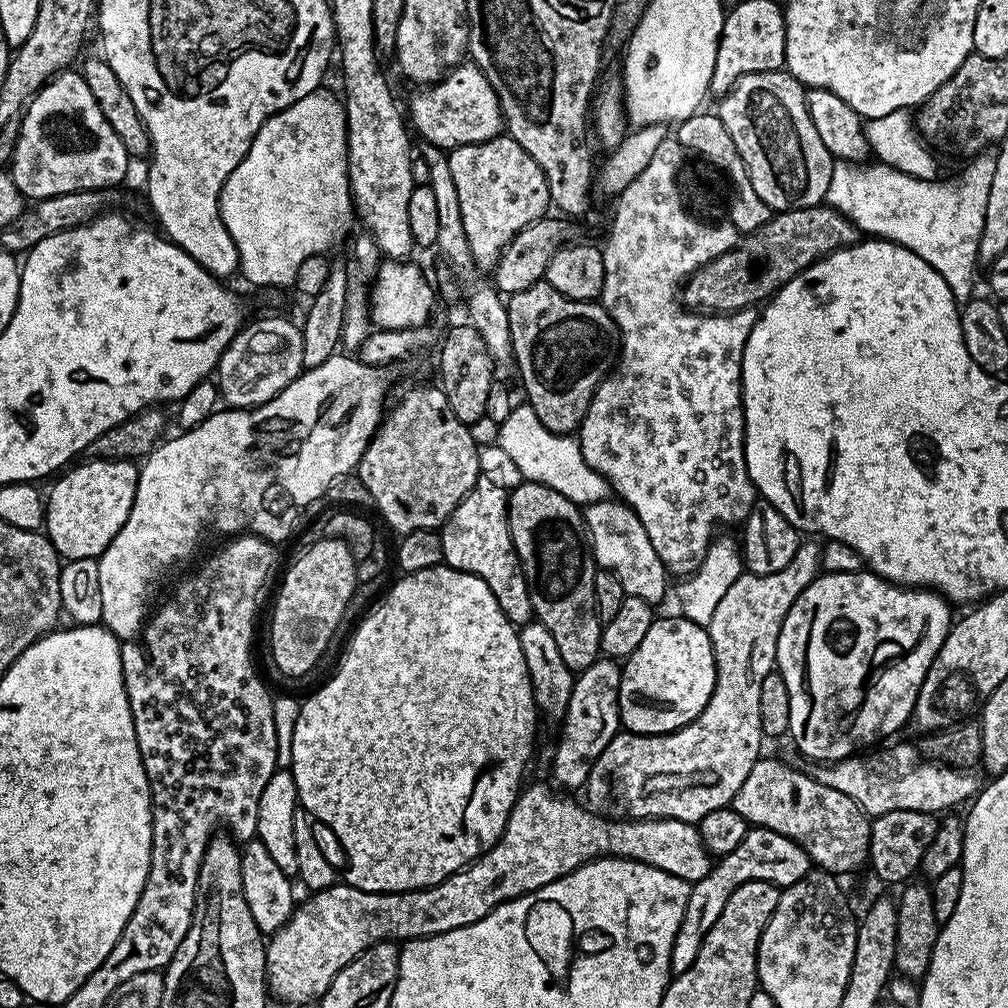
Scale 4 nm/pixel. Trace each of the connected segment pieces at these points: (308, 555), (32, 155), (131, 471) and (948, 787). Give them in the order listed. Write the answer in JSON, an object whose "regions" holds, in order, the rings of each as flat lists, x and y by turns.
{"regions":[[[327,538,317,539,299,554,301,556,289,566,276,596,276,605,272,608,272,660,284,676,307,677,313,666,329,651,331,639,345,623,346,606,357,586,357,561,343,542]],[[65,70,43,84,24,109,18,138,12,151,10,175,14,187,29,201,35,202,54,198,54,194,116,188,128,172,128,163,130,157,126,146,122,146,122,138,114,134,114,126,110,126,110,122,106,122,106,117,102,115,102,110,98,110,98,102,94,94,90,94,90,86,86,86,83,75,76,70]],[[88,458,85,461,85,464,77,463,72,466,77,466,77,468,69,467,59,477,61,480,53,486,52,493,47,493,46,496,46,535,50,543,55,546,56,553,65,561,81,560,82,558,95,560,104,553,106,546,110,546,110,542,114,542,118,530,122,530,122,526,134,506,136,483,140,477,139,467,130,460]],[[915,743,896,744,893,748,884,748,881,752,868,750,863,754,853,754,844,760,832,763,820,762,811,769,810,775,822,786,830,786,834,790,846,794,846,798,854,798,856,805,870,818,890,814,890,810,918,810,919,812,931,812,933,814,944,814,955,804,971,801,979,793,982,784,976,781,976,772,962,768,950,768,946,764,938,764,935,760,925,760,920,755,920,749]]]}

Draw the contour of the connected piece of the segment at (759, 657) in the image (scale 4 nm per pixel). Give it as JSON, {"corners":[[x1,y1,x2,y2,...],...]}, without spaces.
{"corners":[[812,538,805,539,794,558,790,558,790,562,774,574,759,576,747,570,741,572,734,586,726,590,722,602,718,602,714,618,710,618,706,626,716,663,716,685,710,702,706,702,698,718,676,732,667,732,661,736,643,736,627,730,617,732,610,746,606,746,606,750,602,750,600,757,592,764,586,785,587,807,609,818,681,820,699,825,700,820,710,814,710,810,731,805,734,794,738,794,742,782,746,782,746,774,750,774,762,756,762,718,758,714,758,705,762,681,766,674,776,668,776,647,782,622,786,622,786,614,790,614,790,606,794,606,798,594,802,594,802,590,806,590,806,586,810,586,810,582,814,582,822,572,821,545,815,542]]}

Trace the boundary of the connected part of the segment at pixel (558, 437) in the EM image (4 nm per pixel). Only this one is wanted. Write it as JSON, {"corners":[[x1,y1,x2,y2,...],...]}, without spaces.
{"corners":[[521,404,521,408,520,405,513,407,510,418,498,425,498,445,510,454,511,461,521,470,523,479,533,484,550,486,578,506,609,499,608,480,586,464,586,458,582,458,579,439,572,434,546,430,538,414,534,414,531,404]]}

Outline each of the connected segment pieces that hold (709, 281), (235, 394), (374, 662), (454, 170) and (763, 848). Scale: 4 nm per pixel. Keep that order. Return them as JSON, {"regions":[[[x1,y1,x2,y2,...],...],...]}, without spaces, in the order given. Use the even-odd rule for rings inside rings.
{"regions":[[[817,206,815,208,795,208,789,212,776,212,771,218,765,219,761,228,747,233,731,252,704,264,697,272,689,275,682,288,682,303,685,308,708,314,727,314,739,312,742,308,752,308,767,301,790,278,794,278,802,270,806,270,814,262,839,248,849,248,861,239,862,233,851,220,847,220,836,208]],[[268,316,265,320,245,323,239,334,232,339,230,346,220,355,218,365,219,395,229,408,257,408,275,398,290,381,300,375,302,362,302,334,297,321,287,320,284,316]],[[447,566,409,572,399,578,401,580,388,593,385,591,375,601,376,609,372,608,355,625,356,633,348,649,347,644,343,649,344,656,342,652,338,667,308,701,305,699,301,703,298,722,294,722,290,771,296,783,299,807,306,809,317,825,325,824,336,835,348,859,347,883,367,892,413,892,415,888,432,888,492,849,500,841,500,835,520,796,525,783,524,767,532,756,532,743,536,740,538,709,532,696,526,658,522,654,520,633,517,625,512,624,506,614,502,614,502,606,498,606,498,598,494,598,490,586,486,586,486,582,474,574]],[[501,134,492,140,467,144,461,148,453,148,448,152,450,175,454,177,454,186,458,189,458,206,462,209,462,227,466,230,466,242,470,244,470,254,476,261,477,269,495,269,504,248,526,226,535,220,545,219,547,208,550,208,546,174,538,166,538,162,514,142,514,138]],[[749,827,746,838,742,838,742,842,738,842,738,846,730,850,730,854,719,857,706,874,706,878,689,887,686,914,682,914,682,926,678,926,678,934,674,938,674,946,670,954,673,973,679,974,694,966,694,958,698,958,698,950,702,950,702,942,706,934,710,934,714,922,718,922,718,914,722,914,726,902,730,902,730,894,734,894,738,886,761,880,785,889,808,875,813,868,812,860,806,854,806,850,798,846,798,842,774,830]]]}

